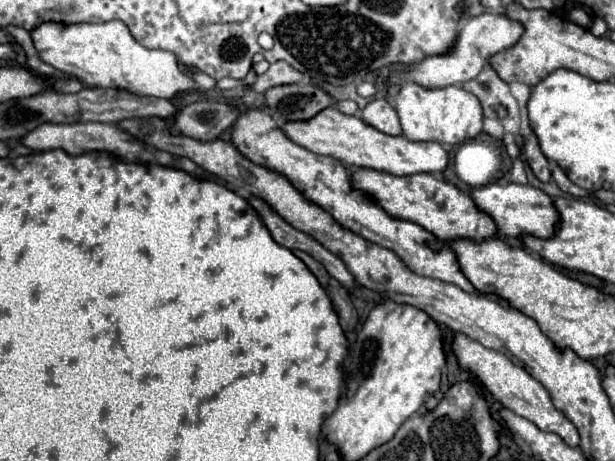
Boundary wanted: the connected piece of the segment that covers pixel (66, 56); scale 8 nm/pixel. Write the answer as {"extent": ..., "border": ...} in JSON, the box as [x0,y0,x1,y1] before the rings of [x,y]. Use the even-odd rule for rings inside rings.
{"extent":[30,21,194,99],"border":[[[108,21],[100,25],[92,23],[40,23],[30,31],[38,57],[62,71],[68,77],[80,79],[88,87],[120,87],[136,95],[166,97],[172,99],[176,93],[194,91],[194,81],[184,75],[178,67],[178,59],[170,51],[150,51],[142,47],[130,35],[124,21]]]}

